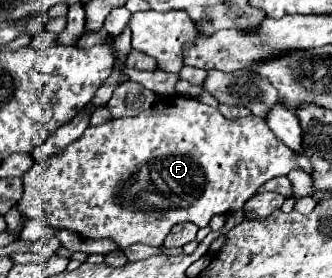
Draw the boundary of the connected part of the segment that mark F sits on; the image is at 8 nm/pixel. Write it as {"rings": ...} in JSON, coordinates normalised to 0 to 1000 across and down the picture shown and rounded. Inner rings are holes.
{"rings":[[[503,342],[407,421],[262,457],[244,500],[202,522],[178,558],[105,586],[69,629],[75,694],[51,737],[75,781],[117,788],[172,824],[208,824],[268,860],[334,860],[358,896],[407,874],[485,888],[521,809],[575,795],[593,817],[623,817],[636,781],[720,759],[792,658],[864,629],[889,601],[937,622],[931,572],[889,558],[889,543],[840,507],[810,471],[798,428],[768,414],[678,428],[654,385],[630,385],[599,356]]]}

